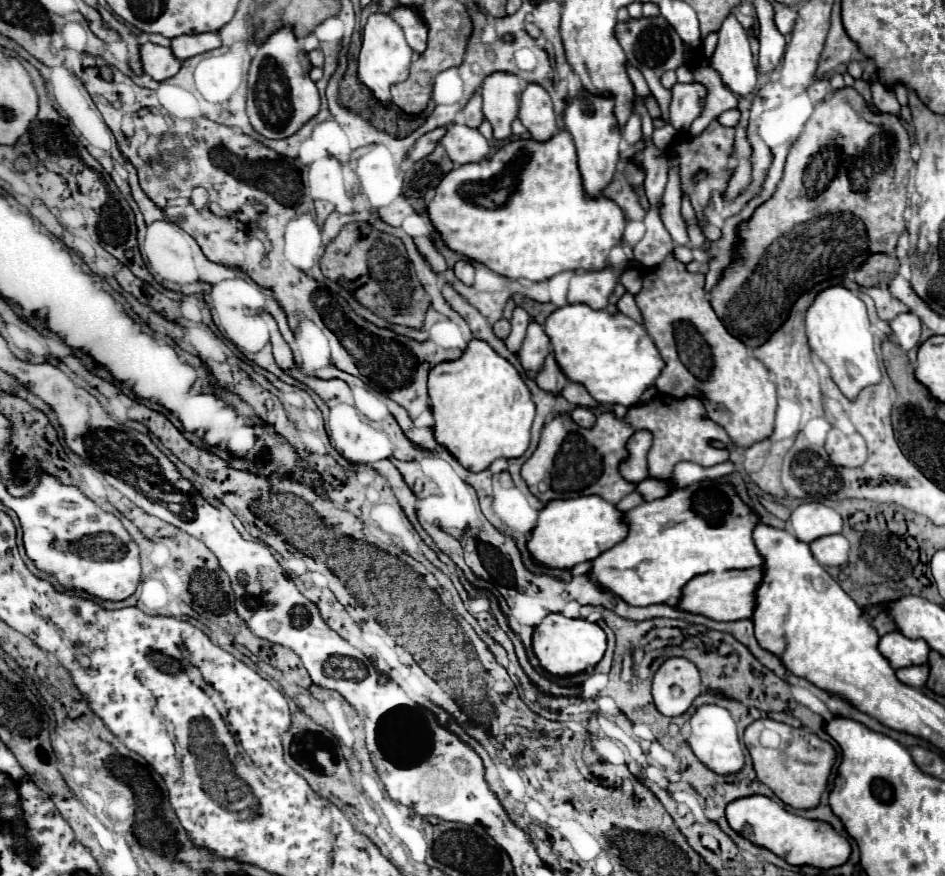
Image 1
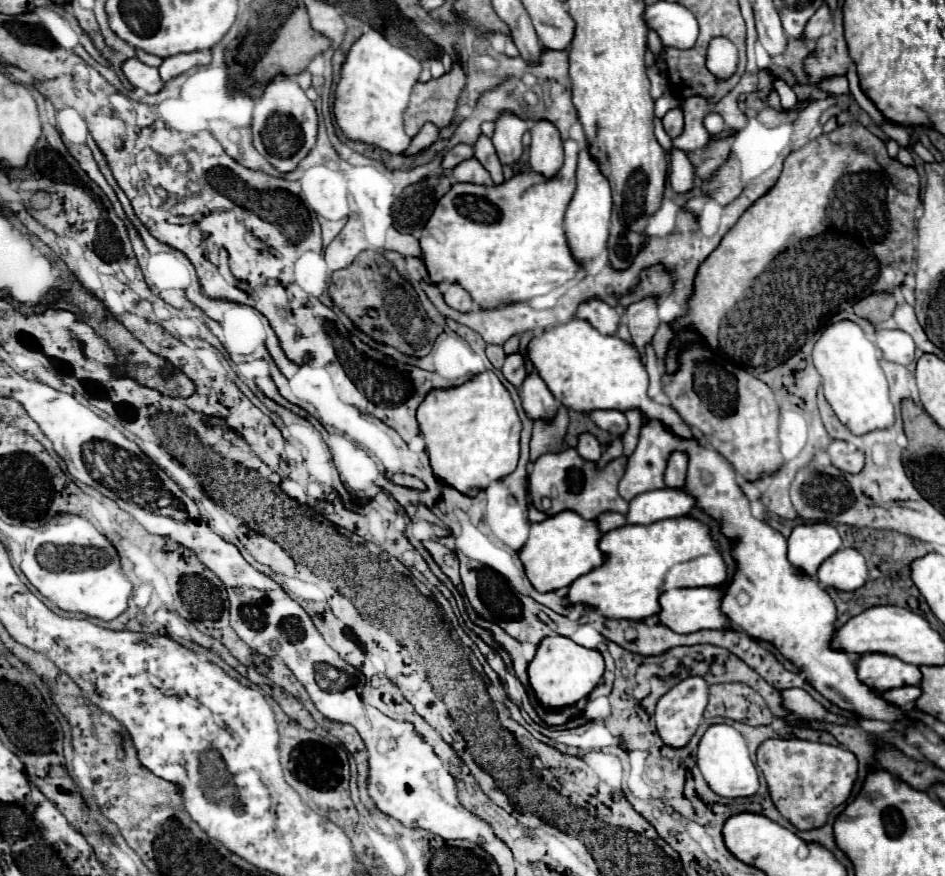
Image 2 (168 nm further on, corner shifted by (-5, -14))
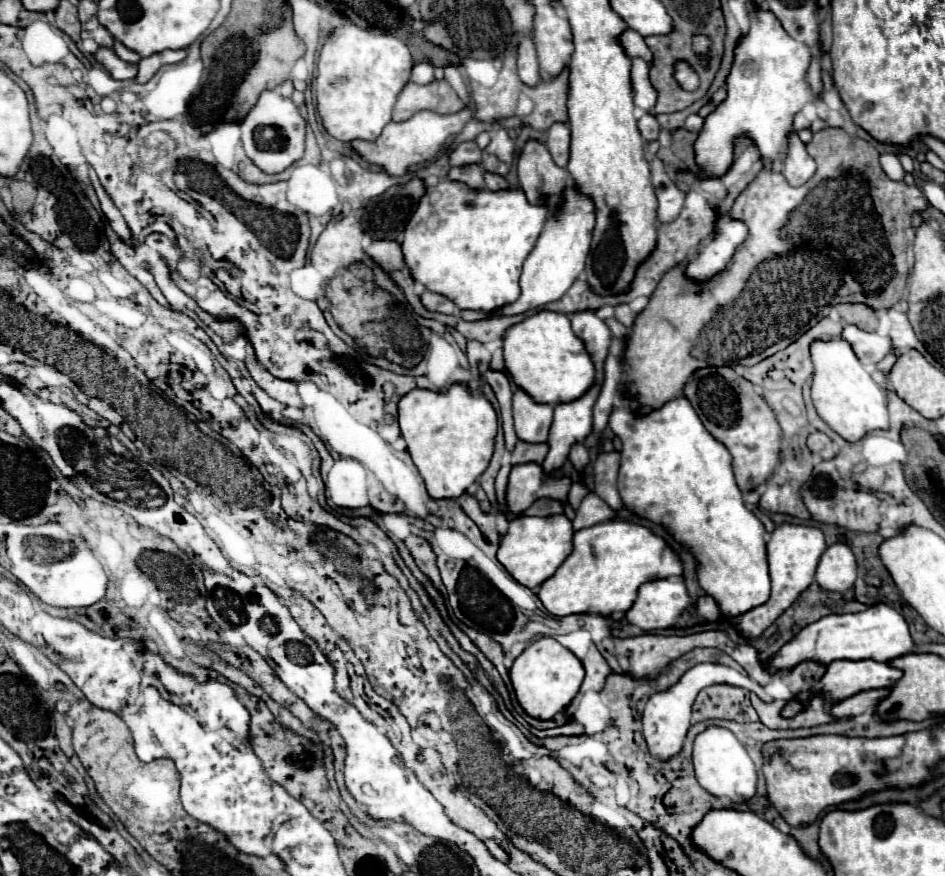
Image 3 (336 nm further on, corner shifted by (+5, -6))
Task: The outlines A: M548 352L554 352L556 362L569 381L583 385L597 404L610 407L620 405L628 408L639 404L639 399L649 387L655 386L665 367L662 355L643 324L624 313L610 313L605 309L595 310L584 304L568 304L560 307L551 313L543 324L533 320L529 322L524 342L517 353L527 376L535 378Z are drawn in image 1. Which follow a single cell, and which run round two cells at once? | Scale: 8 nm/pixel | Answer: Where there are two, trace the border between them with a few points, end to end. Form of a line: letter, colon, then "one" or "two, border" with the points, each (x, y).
A: two, border (543, 324), (545, 334), (549, 338), (551, 351)

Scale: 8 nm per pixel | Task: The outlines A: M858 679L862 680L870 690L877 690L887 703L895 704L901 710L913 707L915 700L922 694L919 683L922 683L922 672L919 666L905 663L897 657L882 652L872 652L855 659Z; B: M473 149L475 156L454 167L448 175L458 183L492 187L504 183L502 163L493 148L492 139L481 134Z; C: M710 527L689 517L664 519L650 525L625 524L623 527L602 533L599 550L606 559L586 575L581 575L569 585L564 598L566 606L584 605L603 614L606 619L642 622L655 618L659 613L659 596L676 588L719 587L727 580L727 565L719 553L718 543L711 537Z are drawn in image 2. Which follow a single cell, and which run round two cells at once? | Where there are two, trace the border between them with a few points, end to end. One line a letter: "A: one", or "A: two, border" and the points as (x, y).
A: two, border (917, 686), (907, 684), (888, 688), (881, 693)
B: two, border (474, 158), (482, 164), (494, 185)
C: one

